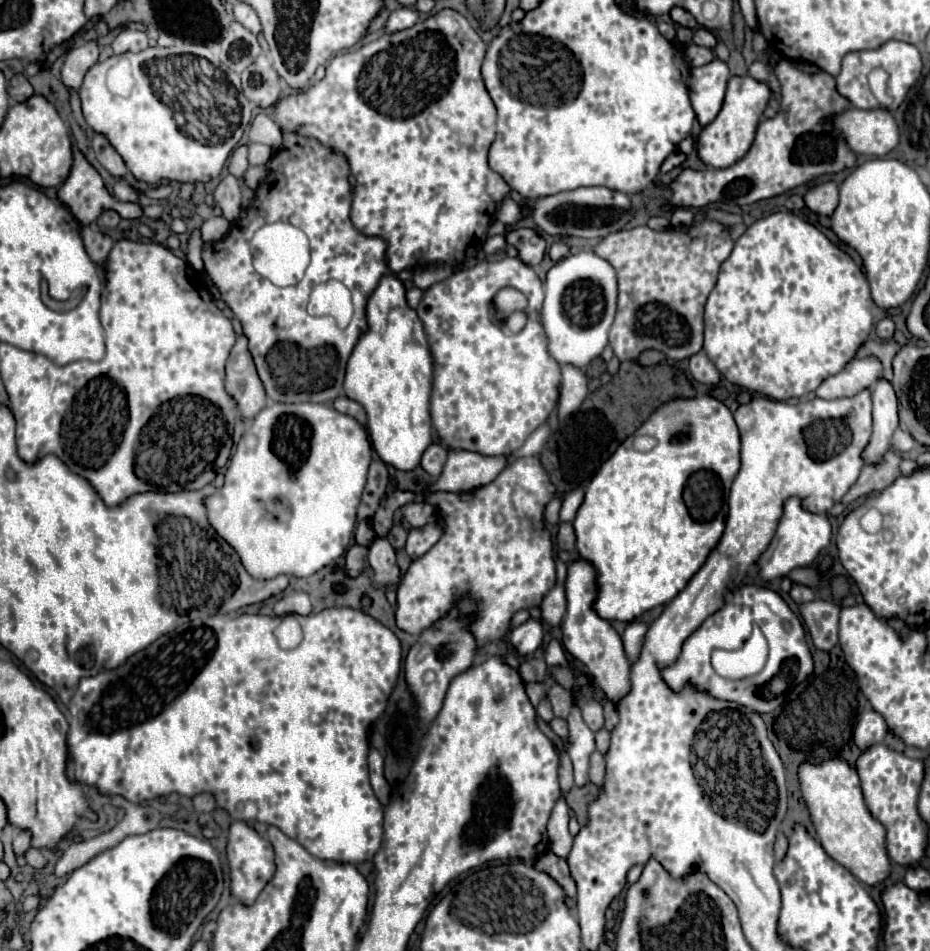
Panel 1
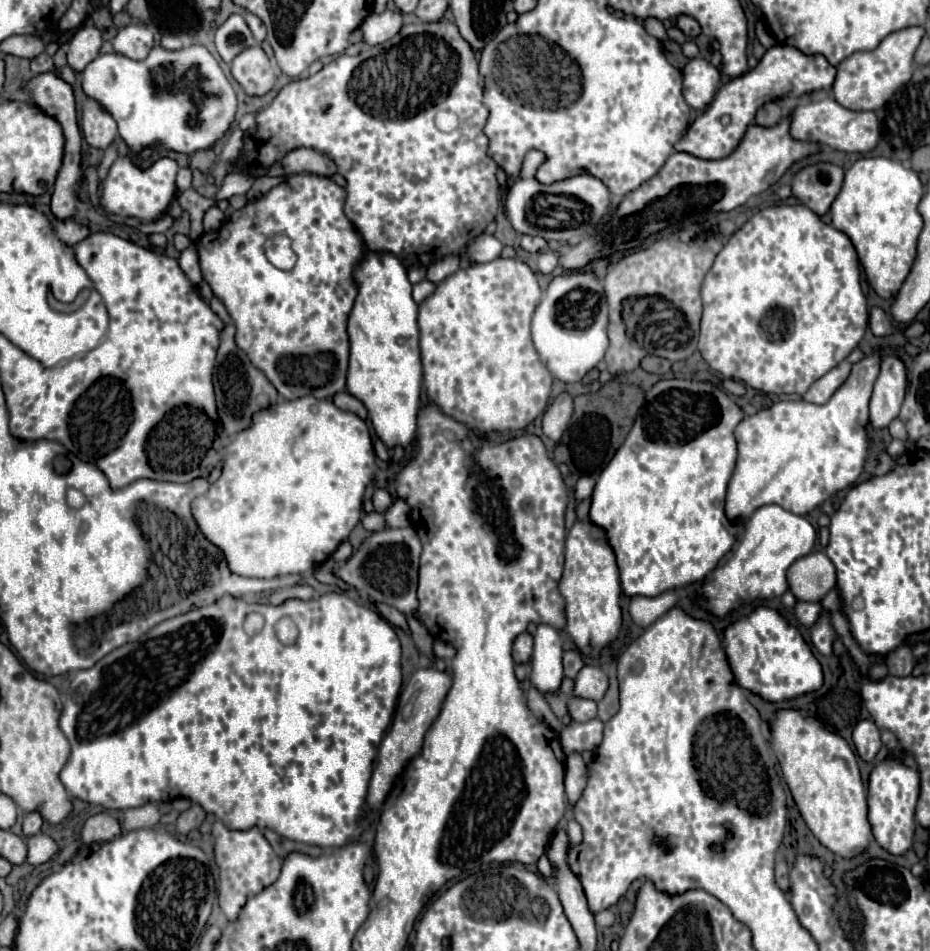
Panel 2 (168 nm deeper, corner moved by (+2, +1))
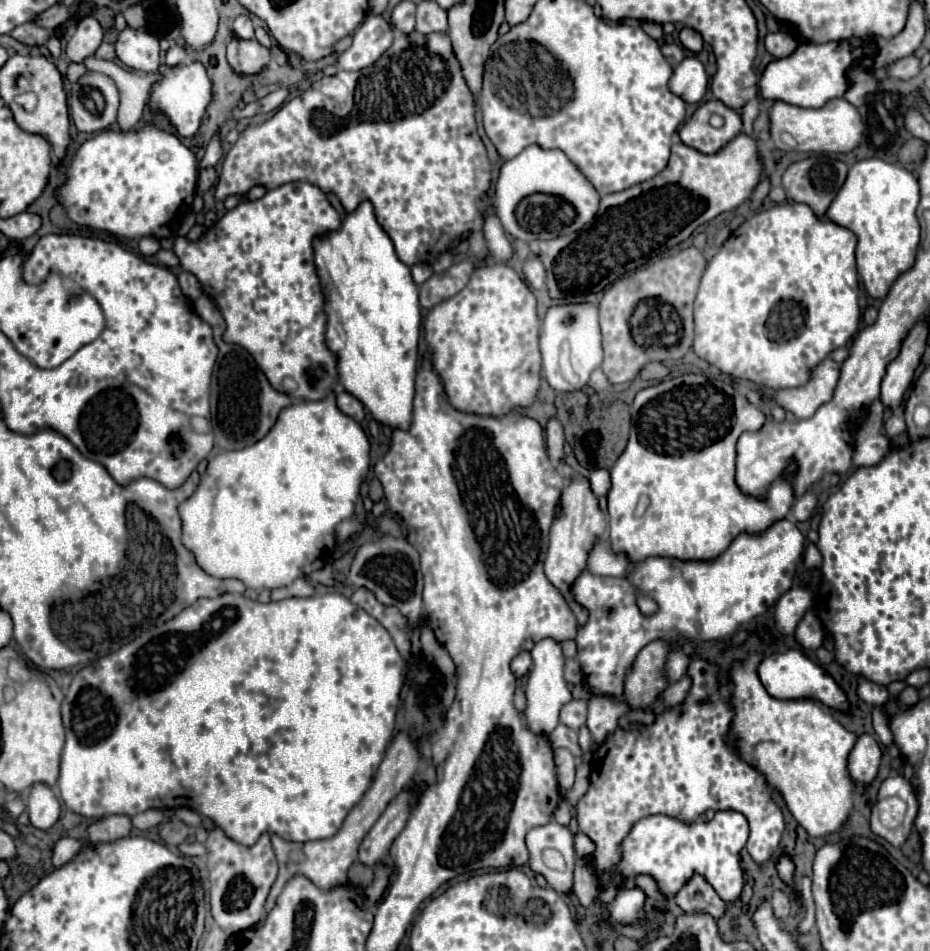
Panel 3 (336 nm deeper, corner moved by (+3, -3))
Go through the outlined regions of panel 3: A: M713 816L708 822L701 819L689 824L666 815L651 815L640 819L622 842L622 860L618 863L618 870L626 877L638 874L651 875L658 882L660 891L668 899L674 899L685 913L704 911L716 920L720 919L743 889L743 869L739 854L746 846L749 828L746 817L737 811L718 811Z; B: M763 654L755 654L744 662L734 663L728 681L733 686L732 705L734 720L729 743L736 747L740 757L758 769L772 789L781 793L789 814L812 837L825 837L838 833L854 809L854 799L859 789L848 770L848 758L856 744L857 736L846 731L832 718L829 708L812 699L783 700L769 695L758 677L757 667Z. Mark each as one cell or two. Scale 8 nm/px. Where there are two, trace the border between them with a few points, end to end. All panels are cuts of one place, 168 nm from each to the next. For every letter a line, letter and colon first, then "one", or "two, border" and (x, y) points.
A: two, border (671, 898), (695, 873), (699, 873), (728, 904)
B: one

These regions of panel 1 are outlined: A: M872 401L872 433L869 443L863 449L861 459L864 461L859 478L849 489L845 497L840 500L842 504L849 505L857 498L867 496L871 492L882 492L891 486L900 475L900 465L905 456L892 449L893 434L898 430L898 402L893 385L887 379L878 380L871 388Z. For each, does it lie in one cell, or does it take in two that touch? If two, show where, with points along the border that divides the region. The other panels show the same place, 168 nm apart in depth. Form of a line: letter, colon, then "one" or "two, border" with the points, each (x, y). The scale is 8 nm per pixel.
A: two, border (891, 448), (879, 464), (867, 463), (864, 465)

